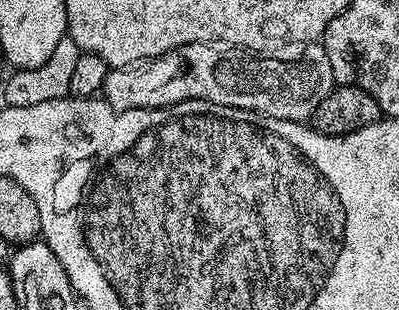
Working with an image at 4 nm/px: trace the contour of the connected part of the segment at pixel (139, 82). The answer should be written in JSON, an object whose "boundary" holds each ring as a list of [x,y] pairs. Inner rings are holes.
{"boundary":[[[320,42],[293,45],[286,51],[289,52],[285,59],[276,59],[273,53],[188,43],[158,59],[112,68],[105,78],[103,98],[117,111],[170,107],[188,99],[205,99],[215,105],[266,115],[269,119],[286,119],[292,123],[312,120],[315,108],[335,86],[331,61],[327,61]]]}

